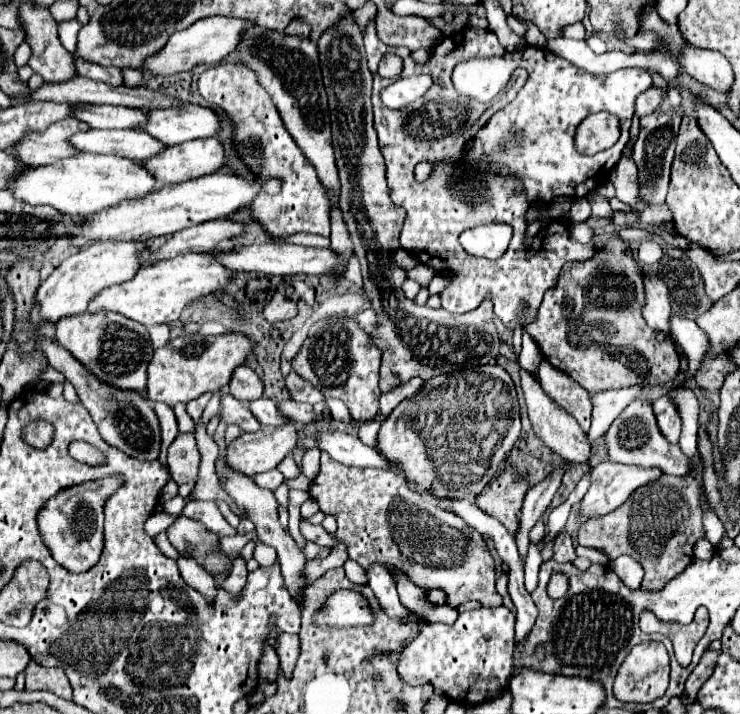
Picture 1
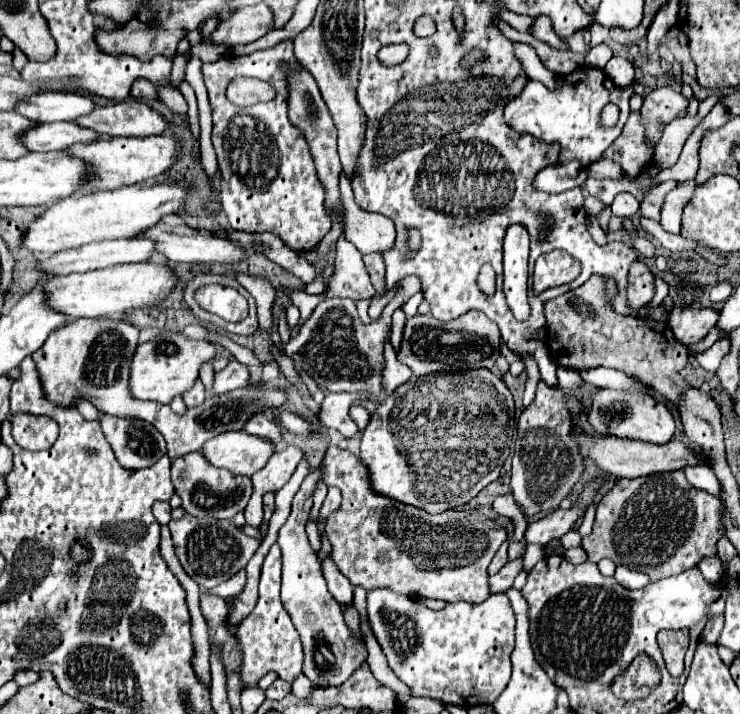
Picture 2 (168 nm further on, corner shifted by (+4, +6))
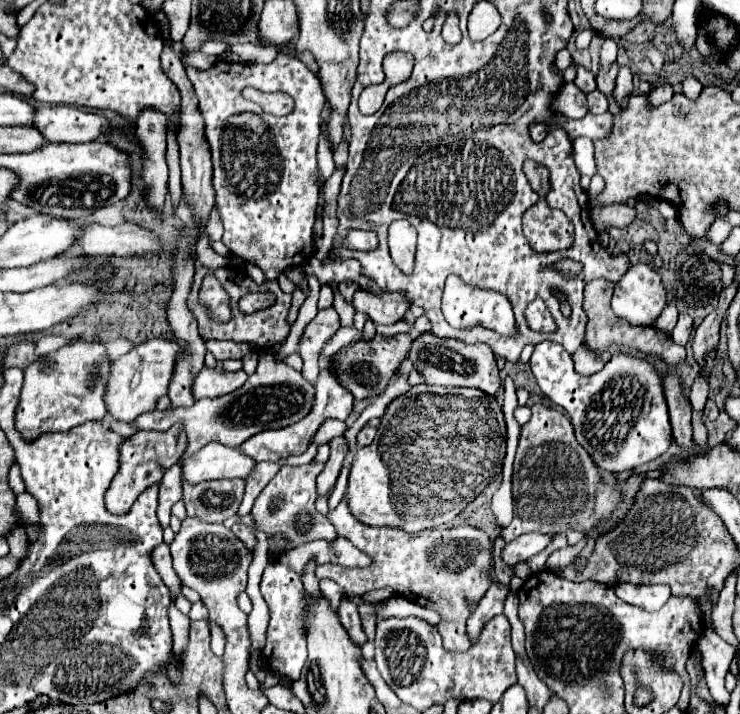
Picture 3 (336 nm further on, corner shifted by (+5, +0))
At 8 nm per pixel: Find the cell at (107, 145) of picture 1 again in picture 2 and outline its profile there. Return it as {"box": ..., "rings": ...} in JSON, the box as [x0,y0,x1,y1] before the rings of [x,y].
{"box":[23,122,101,152],"rings":[[[51,122],[39,124],[31,128],[23,142],[31,152],[51,152],[51,150],[67,150],[73,144],[91,144],[97,142],[101,136],[95,130],[85,130],[73,122]]]}

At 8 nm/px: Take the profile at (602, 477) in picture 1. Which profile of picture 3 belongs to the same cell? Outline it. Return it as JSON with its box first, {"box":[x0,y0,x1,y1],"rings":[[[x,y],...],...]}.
{"box":[502,532,552,566],"rings":[[[538,532],[522,534],[504,546],[502,560],[508,566],[516,566],[518,562],[526,562],[530,556],[542,552],[550,544],[550,540],[552,540],[552,536],[540,536]]]}

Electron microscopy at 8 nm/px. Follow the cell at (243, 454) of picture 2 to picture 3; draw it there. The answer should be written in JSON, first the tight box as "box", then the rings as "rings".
{"box":[182,444,256,484],"rings":[[[206,444],[194,456],[182,460],[182,480],[188,484],[200,484],[206,480],[246,478],[254,466],[256,462],[244,456],[238,448]]]}

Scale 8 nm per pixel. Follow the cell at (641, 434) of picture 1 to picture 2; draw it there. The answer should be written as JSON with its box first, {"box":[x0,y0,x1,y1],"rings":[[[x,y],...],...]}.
{"box":[683,466,719,496],"rings":[[[687,466],[687,470],[683,470],[689,484],[693,484],[695,488],[701,488],[713,496],[719,496],[719,480],[715,478],[713,470],[709,466]]]}

